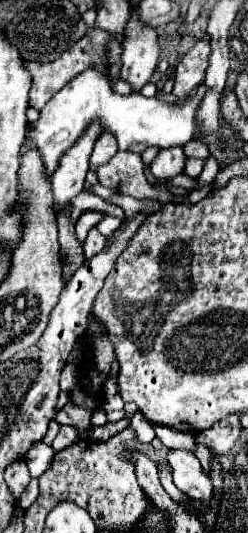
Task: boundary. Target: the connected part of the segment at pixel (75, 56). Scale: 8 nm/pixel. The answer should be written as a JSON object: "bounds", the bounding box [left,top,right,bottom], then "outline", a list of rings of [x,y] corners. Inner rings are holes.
{"bounds":[24,29,110,109],"outline":[[[88,29],[88,33],[80,39],[80,41],[76,41],[66,53],[62,53],[56,61],[52,61],[52,63],[24,63],[26,65],[26,71],[30,73],[30,77],[32,77],[32,87],[30,87],[30,107],[34,107],[34,109],[42,109],[52,97],[54,97],[54,93],[58,93],[70,79],[74,79],[78,73],[82,73],[84,69],[88,69],[88,67],[94,67],[94,69],[98,69],[98,71],[102,71],[102,73],[106,73],[106,61],[104,61],[104,57],[106,57],[106,45],[108,45],[108,41],[110,41],[110,37],[106,37],[106,33],[102,33],[100,29]]]}

